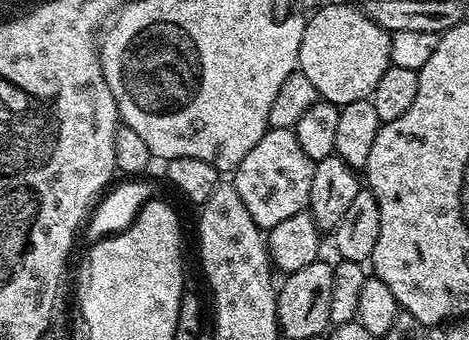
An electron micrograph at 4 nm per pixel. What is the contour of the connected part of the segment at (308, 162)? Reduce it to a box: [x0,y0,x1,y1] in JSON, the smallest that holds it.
[234,128,314,230]

